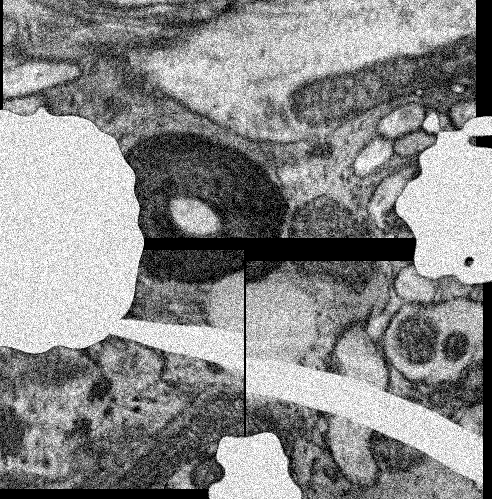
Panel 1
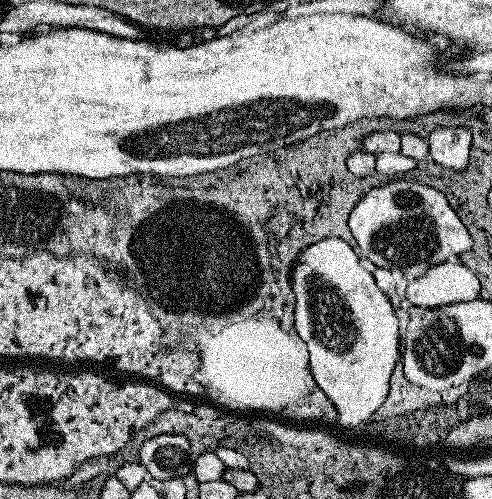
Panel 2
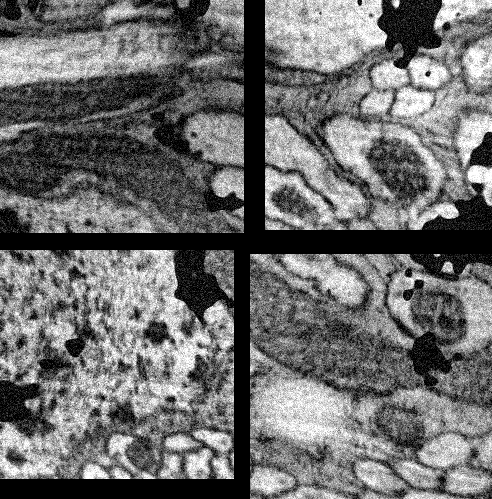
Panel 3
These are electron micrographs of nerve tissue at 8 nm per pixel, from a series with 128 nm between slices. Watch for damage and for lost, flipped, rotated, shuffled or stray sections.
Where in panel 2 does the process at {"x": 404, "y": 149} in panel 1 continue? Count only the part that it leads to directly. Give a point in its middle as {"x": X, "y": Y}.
{"x": 389, "y": 164}

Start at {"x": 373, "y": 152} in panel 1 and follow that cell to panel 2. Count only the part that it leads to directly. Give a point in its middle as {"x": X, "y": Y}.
{"x": 360, "y": 165}

